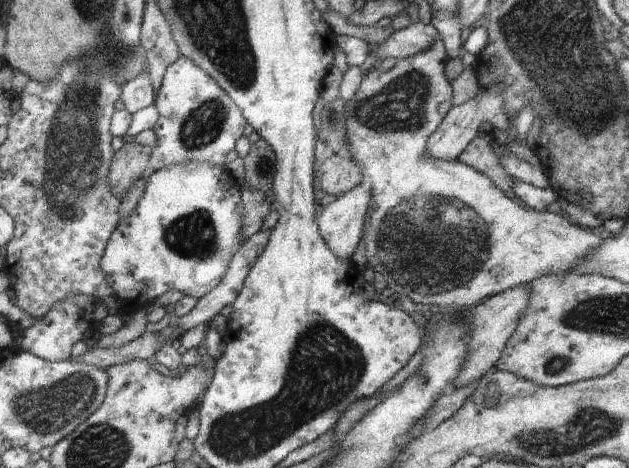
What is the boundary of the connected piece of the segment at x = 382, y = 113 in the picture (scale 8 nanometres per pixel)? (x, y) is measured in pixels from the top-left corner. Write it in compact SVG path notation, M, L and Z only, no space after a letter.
M439 36L431 45L430 50L397 60L394 66L387 72L383 72L378 66L368 70L361 80L356 94L354 94L352 99L345 101L345 137L347 140L347 152L345 155L360 167L365 185L372 193L374 204L376 204L370 216L370 222L365 226L364 246L367 264L372 266L373 270L378 272L378 274L382 274L386 287L393 290L396 295L404 294L406 298L410 298L414 303L431 304L436 311L446 306L453 306L458 310L465 311L469 307L479 304L482 299L494 296L516 285L526 285L539 276L568 272L569 268L573 267L573 264L577 263L582 255L587 256L590 251L600 244L601 238L596 236L596 234L592 234L589 229L575 225L569 217L564 218L549 211L540 212L522 208L514 200L511 200L511 195L498 190L489 181L489 178L466 166L464 163L458 162L458 159L451 161L436 160L434 157L426 154L425 140L427 136L430 136L436 130L448 109L452 107L451 86L443 74L447 59L448 56L445 54L445 48Z

